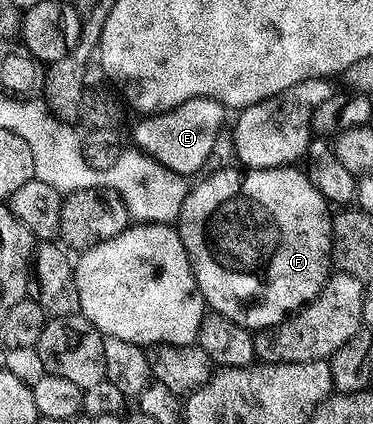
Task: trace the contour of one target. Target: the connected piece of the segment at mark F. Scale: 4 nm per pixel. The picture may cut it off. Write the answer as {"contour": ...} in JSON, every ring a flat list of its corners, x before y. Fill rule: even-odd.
{"contour":[[239,167,234,168,219,169,216,173,209,174,204,181,199,181,196,185,194,182,188,188,187,198,177,218,177,228,181,235,181,243,185,243,185,251,191,260,191,266,204,302,225,319,233,319,233,323,241,323,246,329,252,331,266,331,291,314,299,312,303,306,315,300,327,286,327,278,333,273,333,209,302,168,284,167,281,169,248,169,246,171]]}

